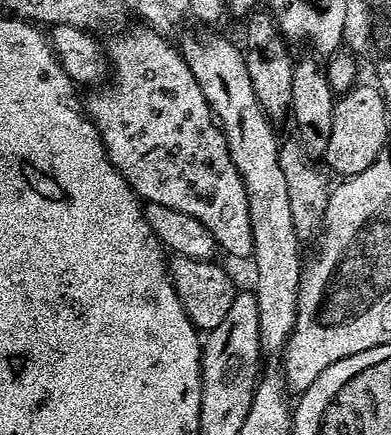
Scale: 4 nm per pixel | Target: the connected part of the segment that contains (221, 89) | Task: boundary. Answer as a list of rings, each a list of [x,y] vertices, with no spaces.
[[[198,34],[180,46],[182,55],[186,58],[188,68],[192,68],[192,76],[196,76],[196,84],[200,84],[200,92],[204,92],[204,100],[208,100],[210,110],[222,128],[226,137],[228,152],[232,156],[232,164],[236,164],[236,172],[240,172],[240,180],[244,180],[244,188],[248,196],[250,223],[254,252],[254,283],[252,289],[256,296],[256,304],[260,312],[260,340],[263,351],[267,355],[279,353],[280,347],[290,337],[298,319],[298,288],[304,253],[298,247],[300,237],[296,224],[293,222],[291,201],[288,198],[287,181],[281,168],[279,154],[280,139],[274,135],[275,123],[262,111],[260,100],[256,100],[256,91],[252,88],[252,76],[248,76],[248,64],[243,47],[229,42],[222,34]]]

